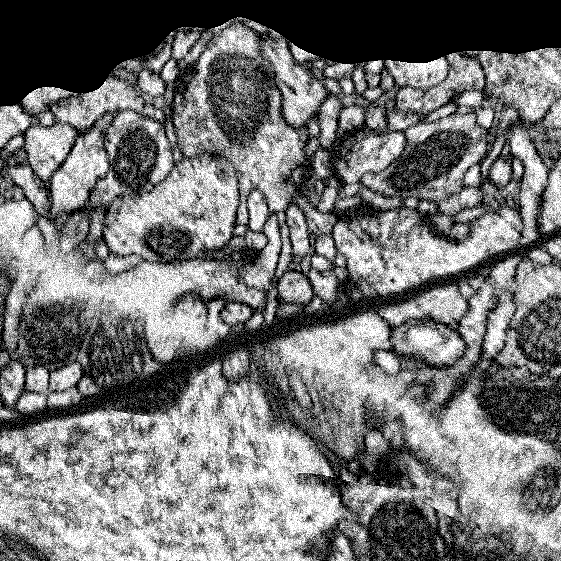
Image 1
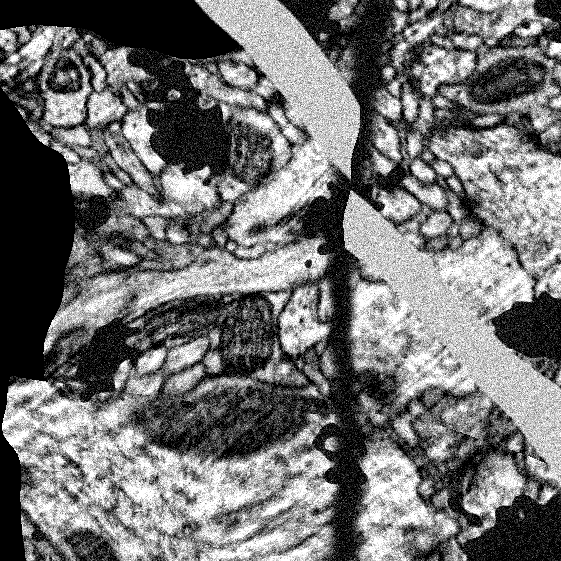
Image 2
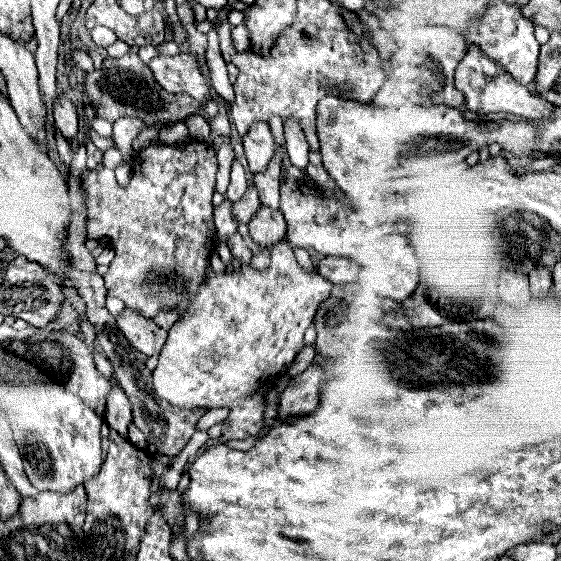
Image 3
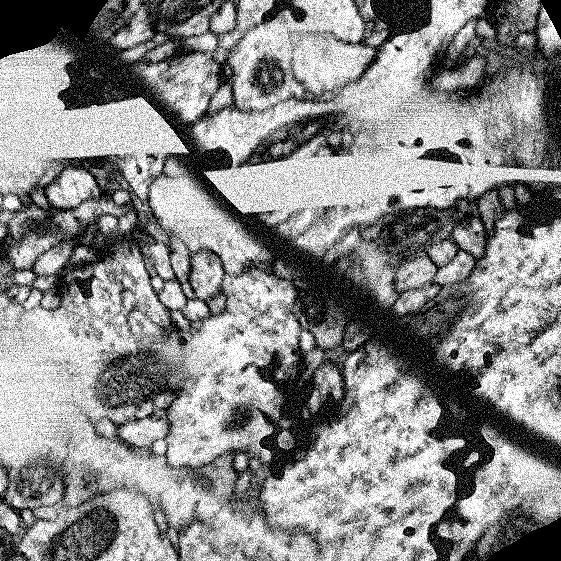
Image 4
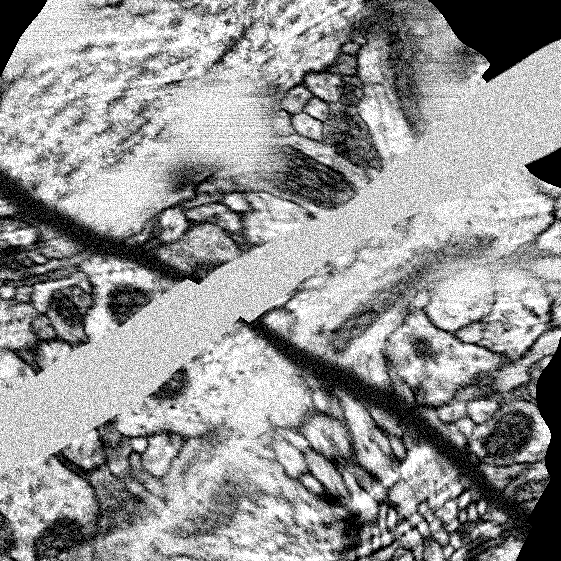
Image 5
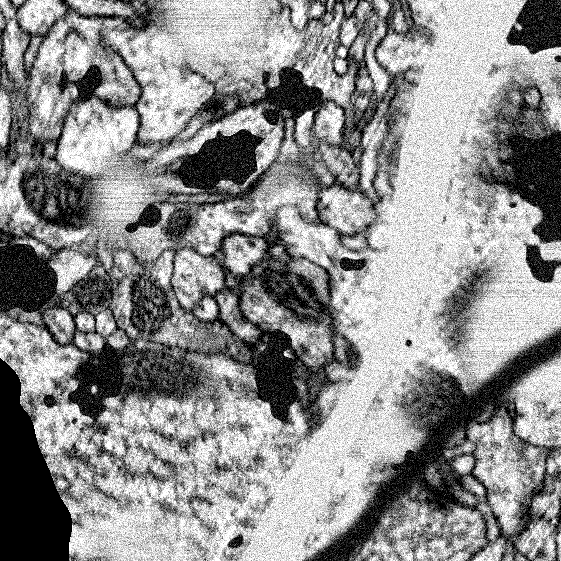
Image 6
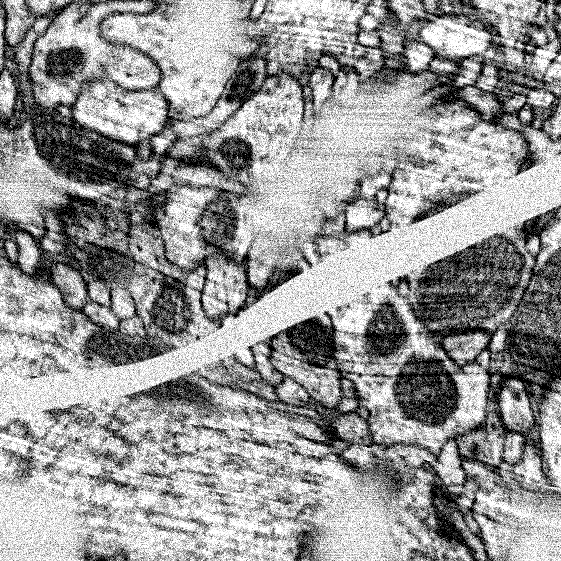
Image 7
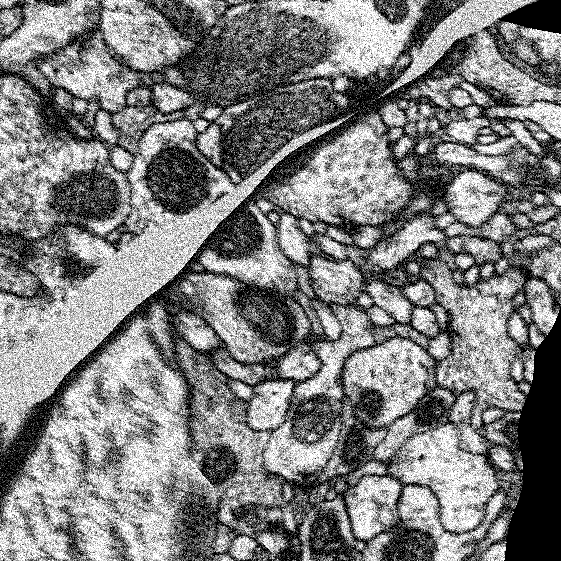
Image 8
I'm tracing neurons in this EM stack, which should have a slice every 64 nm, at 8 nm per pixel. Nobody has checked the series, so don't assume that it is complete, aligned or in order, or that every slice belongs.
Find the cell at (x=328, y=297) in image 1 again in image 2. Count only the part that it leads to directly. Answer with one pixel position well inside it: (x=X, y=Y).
(x=430, y=193)

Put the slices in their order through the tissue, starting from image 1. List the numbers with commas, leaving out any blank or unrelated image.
1, 2, 3, 4, 5, 6, 7, 8

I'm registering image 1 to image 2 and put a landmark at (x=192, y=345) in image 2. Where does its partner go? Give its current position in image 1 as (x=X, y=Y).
(x=65, y=369)

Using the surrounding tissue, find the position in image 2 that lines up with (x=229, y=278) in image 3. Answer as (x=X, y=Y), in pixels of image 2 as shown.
(x=455, y=242)

